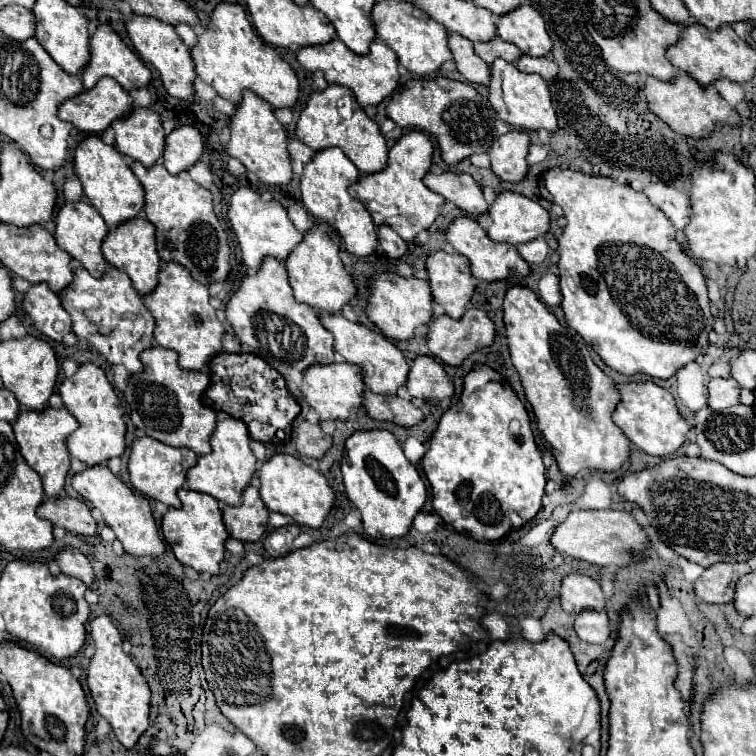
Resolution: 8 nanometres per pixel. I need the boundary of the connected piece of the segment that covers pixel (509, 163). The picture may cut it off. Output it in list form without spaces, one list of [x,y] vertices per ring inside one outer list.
[[[512,130],[496,138],[490,150],[492,172],[506,182],[520,182],[528,174],[528,146],[530,138],[526,132]]]

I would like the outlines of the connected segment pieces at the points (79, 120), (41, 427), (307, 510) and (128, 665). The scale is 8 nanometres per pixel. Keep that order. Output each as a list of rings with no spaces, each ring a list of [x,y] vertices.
[[[106,76],[92,90],[66,100],[58,116],[82,132],[102,134],[114,120],[124,118],[132,110],[132,96],[116,80]]]
[[[46,408],[44,412],[26,410],[26,412],[20,412],[18,420],[14,422],[14,434],[16,434],[16,442],[20,446],[20,452],[22,452],[24,460],[32,466],[32,470],[36,470],[40,474],[44,492],[48,498],[58,498],[60,492],[64,490],[64,480],[70,470],[70,454],[66,448],[66,438],[76,428],[78,428],[78,422],[66,408],[62,408],[62,410]]]
[[[274,454],[266,464],[260,466],[258,476],[262,482],[260,498],[264,500],[266,508],[270,512],[280,512],[294,518],[294,522],[300,526],[318,530],[326,520],[326,516],[330,514],[330,510],[334,508],[334,492],[328,486],[324,474],[316,472],[300,458],[294,458],[290,454]]]
[[[98,616],[90,624],[90,634],[94,638],[94,656],[88,668],[88,688],[96,702],[96,710],[110,722],[116,738],[124,748],[132,748],[138,738],[148,728],[150,712],[150,688],[138,666],[122,650],[122,638],[118,628],[108,616]]]

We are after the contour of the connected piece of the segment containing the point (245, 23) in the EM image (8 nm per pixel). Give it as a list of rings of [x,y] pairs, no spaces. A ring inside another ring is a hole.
[[[218,4],[212,12],[214,28],[208,28],[198,36],[198,46],[192,50],[196,74],[210,84],[222,98],[238,104],[244,90],[252,90],[256,96],[278,108],[290,108],[298,100],[298,78],[292,66],[280,58],[280,54],[262,42],[254,32],[244,8],[240,4]]]

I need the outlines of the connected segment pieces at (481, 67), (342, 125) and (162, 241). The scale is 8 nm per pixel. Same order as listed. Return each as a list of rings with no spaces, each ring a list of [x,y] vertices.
[[[450,34],[448,46],[452,50],[454,62],[458,66],[458,72],[472,84],[490,84],[490,66],[486,62],[482,62],[476,52],[474,52],[474,44],[470,40],[466,40],[460,34]]]
[[[330,84],[324,92],[314,92],[296,124],[296,136],[314,152],[326,148],[342,148],[344,154],[356,164],[362,174],[380,172],[388,162],[386,140],[374,120],[356,104],[354,94],[338,84]]]
[[[134,162],[132,172],[146,190],[144,214],[156,228],[160,260],[184,266],[192,278],[204,286],[224,282],[230,274],[230,242],[214,214],[210,190],[196,184],[188,172],[172,176],[160,162],[152,168],[144,168]]]

